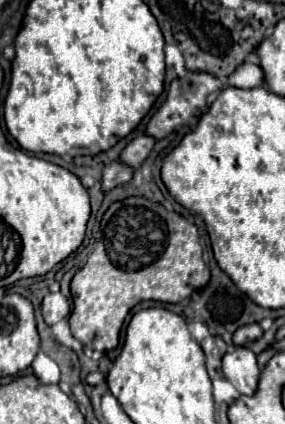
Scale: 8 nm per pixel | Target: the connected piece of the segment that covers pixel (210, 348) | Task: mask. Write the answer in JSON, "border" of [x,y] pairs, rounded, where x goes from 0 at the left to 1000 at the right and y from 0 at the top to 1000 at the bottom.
{"border":[[[733,790],[726,800],[705,804],[705,823],[712,823],[719,842],[726,842],[726,866],[733,870],[768,870],[782,837],[804,828],[804,814],[775,795]]]}

